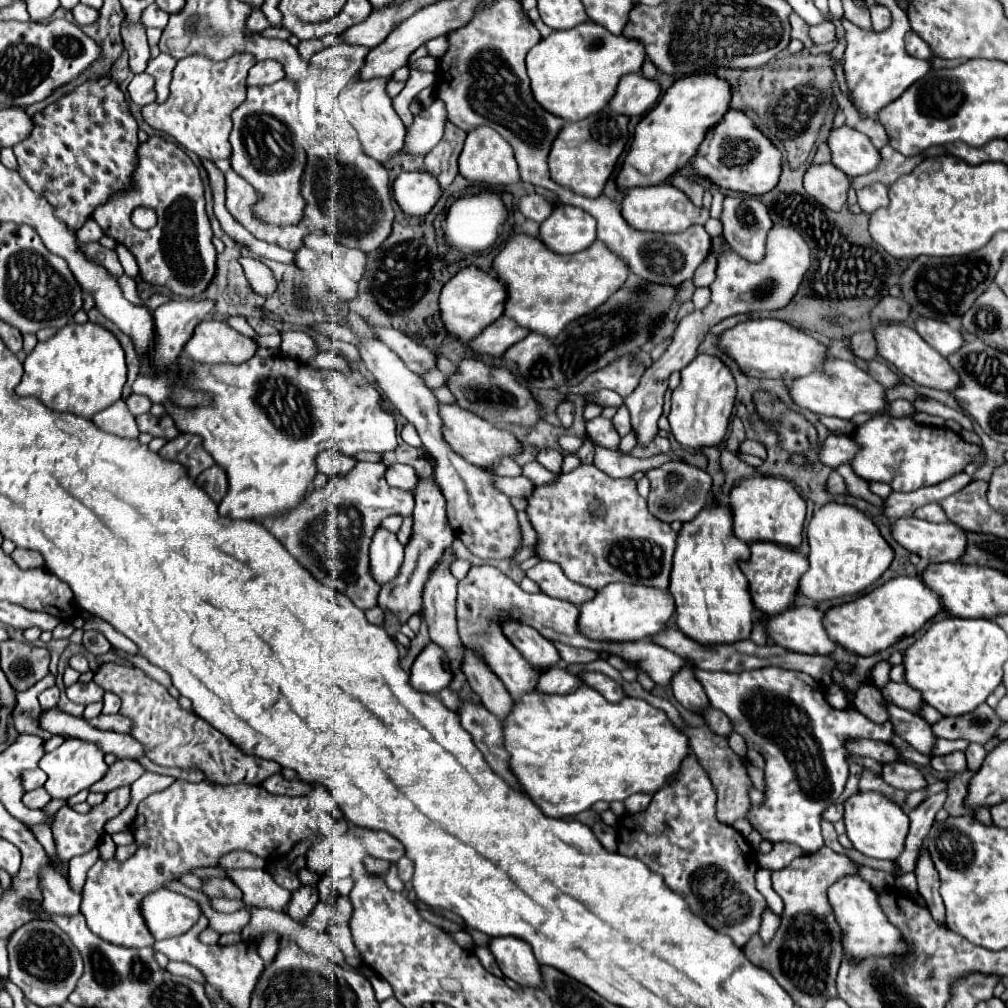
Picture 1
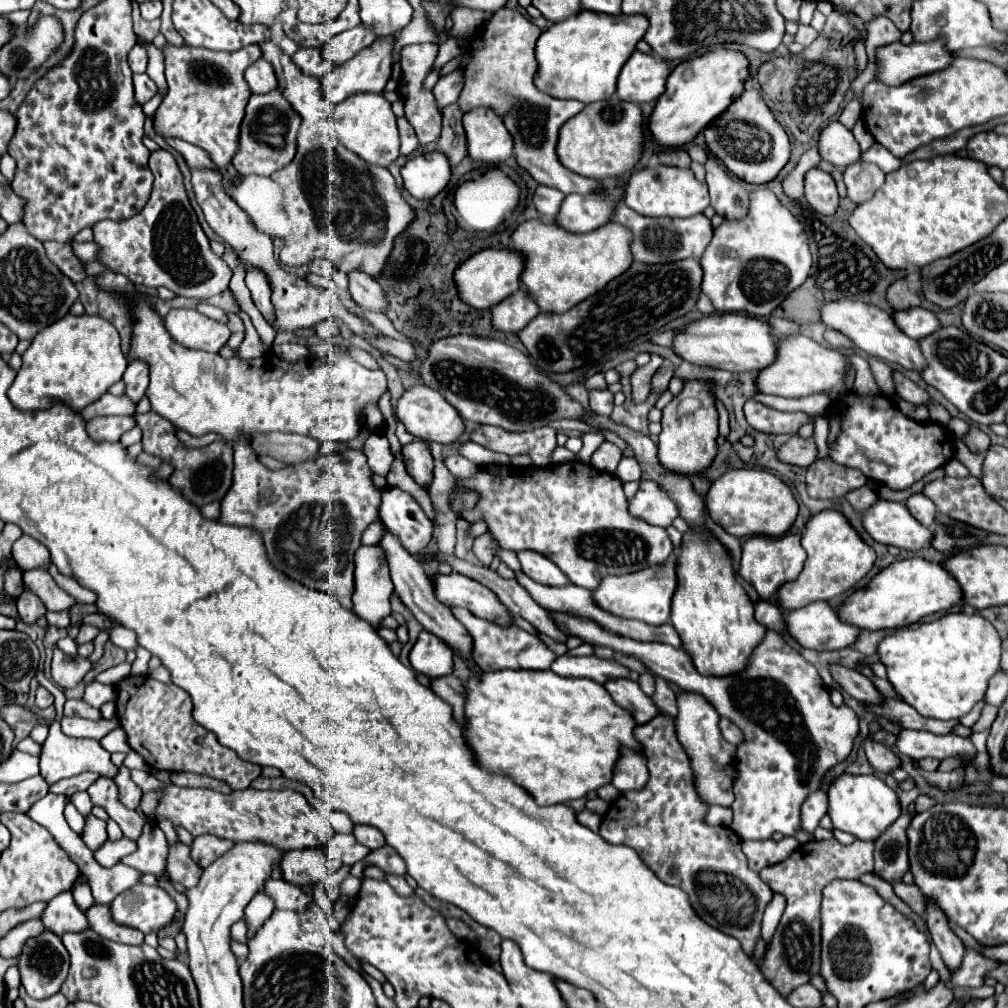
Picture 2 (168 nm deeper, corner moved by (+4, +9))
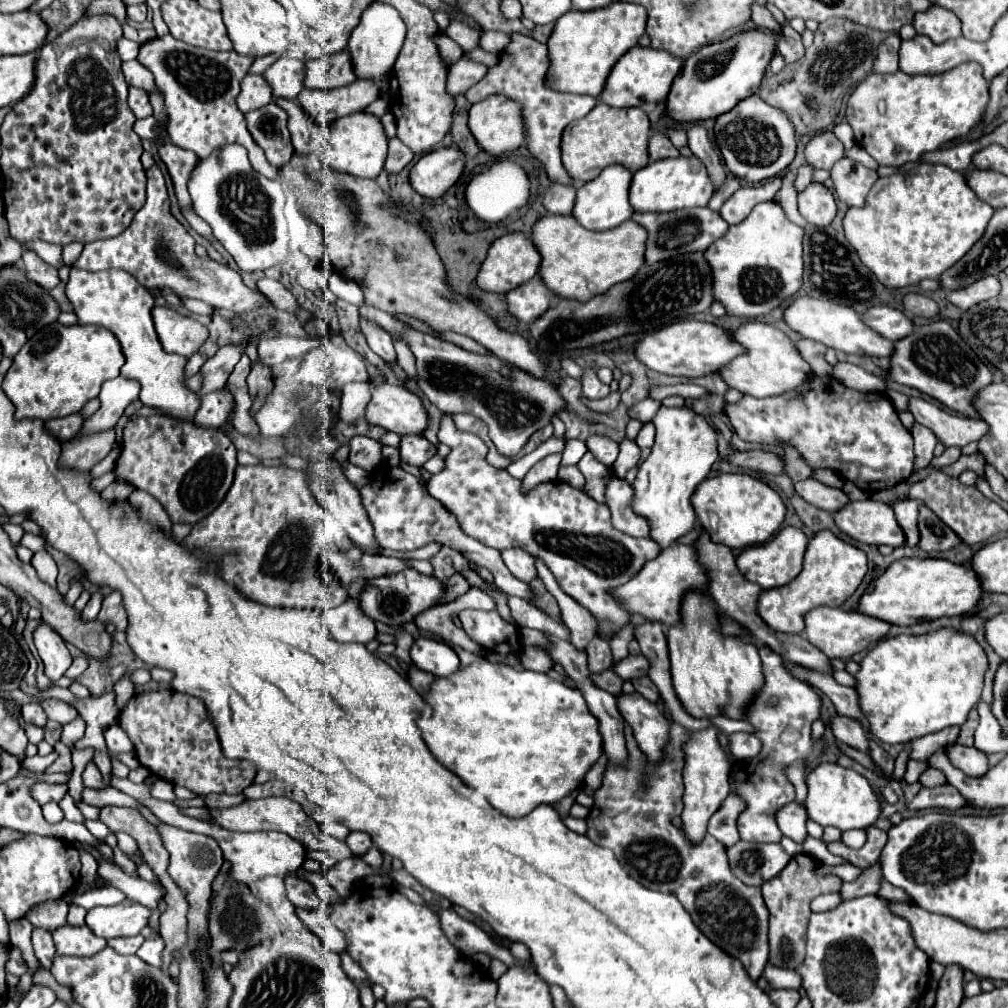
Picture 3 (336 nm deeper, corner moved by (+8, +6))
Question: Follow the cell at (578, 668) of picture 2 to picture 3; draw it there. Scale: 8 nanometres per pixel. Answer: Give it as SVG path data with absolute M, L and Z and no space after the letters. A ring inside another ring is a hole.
M636 655L636 657L622 659L618 665L612 665L612 669L614 669L614 673L618 673L626 681L626 679L648 675L650 663L648 663L648 659L644 655Z

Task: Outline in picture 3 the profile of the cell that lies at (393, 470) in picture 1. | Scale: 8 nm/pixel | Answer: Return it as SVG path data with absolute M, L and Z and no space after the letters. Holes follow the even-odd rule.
M364 435L352 437L350 439L350 457L348 457L348 461L366 469L368 473L372 473L372 469L376 469L376 465L382 465L380 443L370 439L370 437L364 437Z

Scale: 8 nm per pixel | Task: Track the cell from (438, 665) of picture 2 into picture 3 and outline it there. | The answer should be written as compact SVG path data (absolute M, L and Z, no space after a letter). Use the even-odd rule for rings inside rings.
M418 637L412 645L412 663L436 677L446 677L460 667L456 651L444 641L434 641L428 637Z

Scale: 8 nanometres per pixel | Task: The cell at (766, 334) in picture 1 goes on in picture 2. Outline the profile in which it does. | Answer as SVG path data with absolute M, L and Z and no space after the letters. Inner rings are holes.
M712 314L702 320L696 320L674 338L672 348L688 362L722 368L728 372L764 370L774 364L774 358L778 354L778 344L772 334L772 326L762 318L744 314Z

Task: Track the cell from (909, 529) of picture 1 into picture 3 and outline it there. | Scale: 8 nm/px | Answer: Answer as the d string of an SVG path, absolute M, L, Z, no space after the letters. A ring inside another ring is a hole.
M848 501L834 513L834 523L842 533L866 545L904 545L904 533L896 523L894 511L882 501Z

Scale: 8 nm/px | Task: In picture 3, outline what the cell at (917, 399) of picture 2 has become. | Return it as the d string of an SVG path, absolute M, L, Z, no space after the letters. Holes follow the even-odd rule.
M910 399L910 413L920 425L928 427L946 449L964 447L986 433L986 423L982 419L954 417L924 399Z

